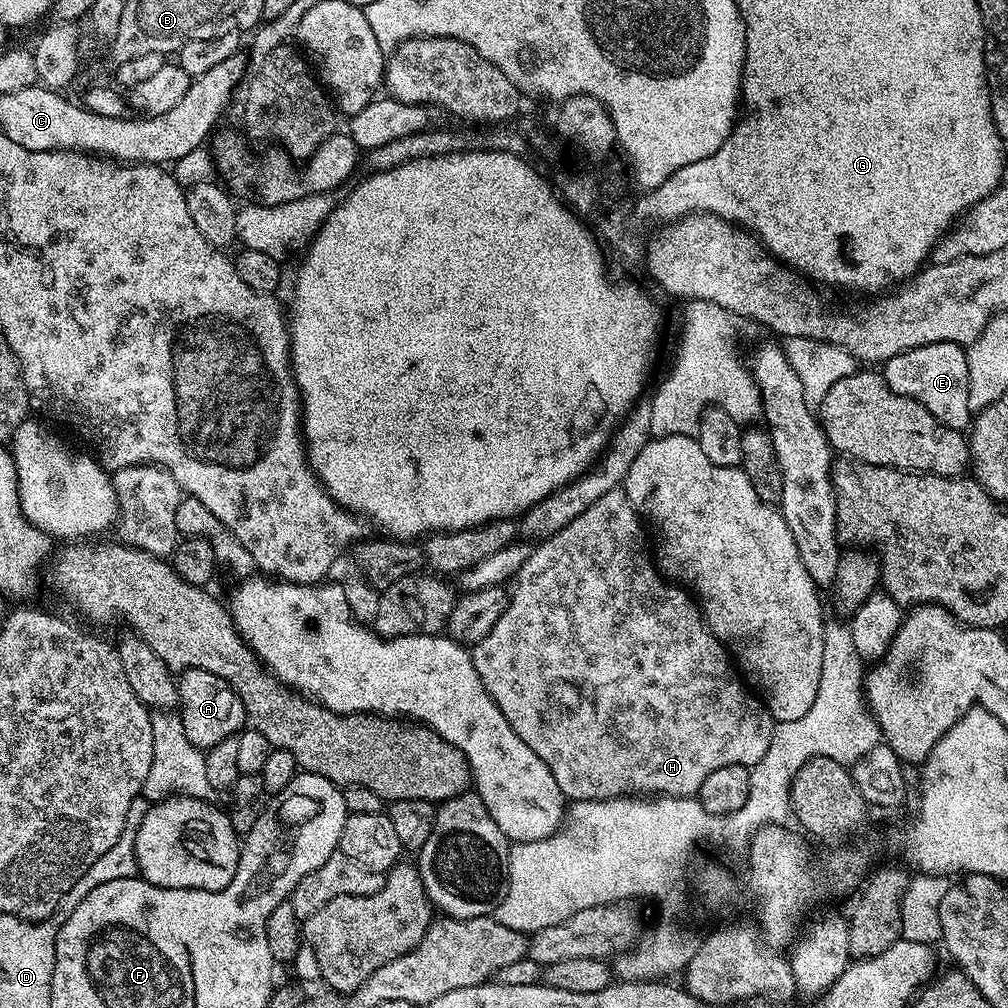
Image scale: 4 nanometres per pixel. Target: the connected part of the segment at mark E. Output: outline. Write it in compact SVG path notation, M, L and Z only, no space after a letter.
M943 340L937 344L910 348L883 361L882 375L894 394L917 400L948 428L964 430L969 427L974 409L968 404L968 353L961 345Z

